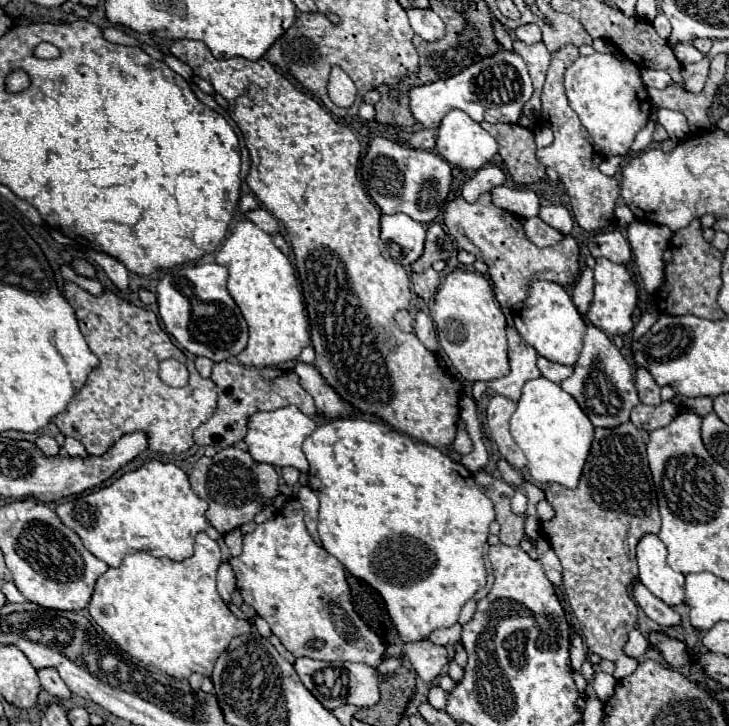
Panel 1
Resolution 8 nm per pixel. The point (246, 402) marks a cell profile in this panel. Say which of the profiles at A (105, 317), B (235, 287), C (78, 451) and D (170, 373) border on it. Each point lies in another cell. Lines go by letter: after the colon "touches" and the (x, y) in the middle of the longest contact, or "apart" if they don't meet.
A: touches (214, 410)
B: touches (259, 367)
C: apart
D: apart

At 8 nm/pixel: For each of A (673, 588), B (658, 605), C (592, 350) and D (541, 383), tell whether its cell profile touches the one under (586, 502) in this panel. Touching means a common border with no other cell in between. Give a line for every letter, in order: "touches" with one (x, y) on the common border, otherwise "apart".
A: touches (635, 551)
B: touches (635, 600)
C: touches (611, 427)
D: touches (582, 471)

